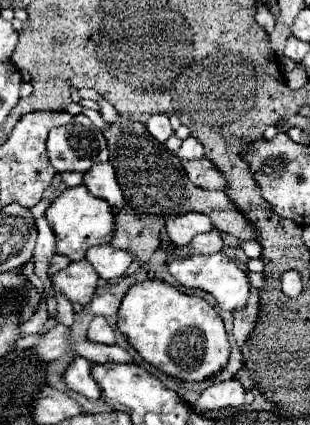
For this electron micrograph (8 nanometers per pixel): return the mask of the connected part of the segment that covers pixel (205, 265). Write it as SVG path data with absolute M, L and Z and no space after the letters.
M164 240L164 242L166 242L168 270L182 286L202 288L202 290L210 292L222 310L234 312L234 310L244 308L244 304L248 302L248 296L250 296L250 280L248 280L248 274L232 258L228 258L224 252L216 252L210 256L182 256L180 258L180 256L176 256L176 248L172 248L172 242L170 240Z

